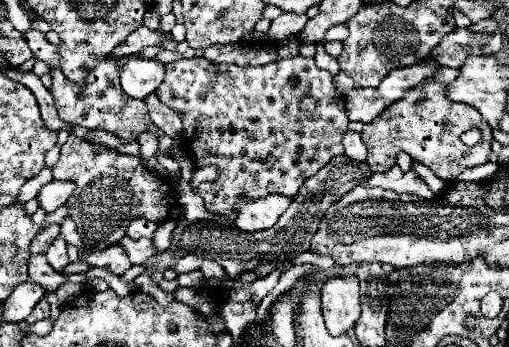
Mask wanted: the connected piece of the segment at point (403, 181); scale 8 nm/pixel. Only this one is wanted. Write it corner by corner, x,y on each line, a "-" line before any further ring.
399,165
391,167
387,173
373,173
367,183
367,187
381,187
381,189
391,189
395,193
413,193
413,195
425,195
429,199
437,197
435,193
431,193
431,189
427,187
427,183
415,173
403,173

